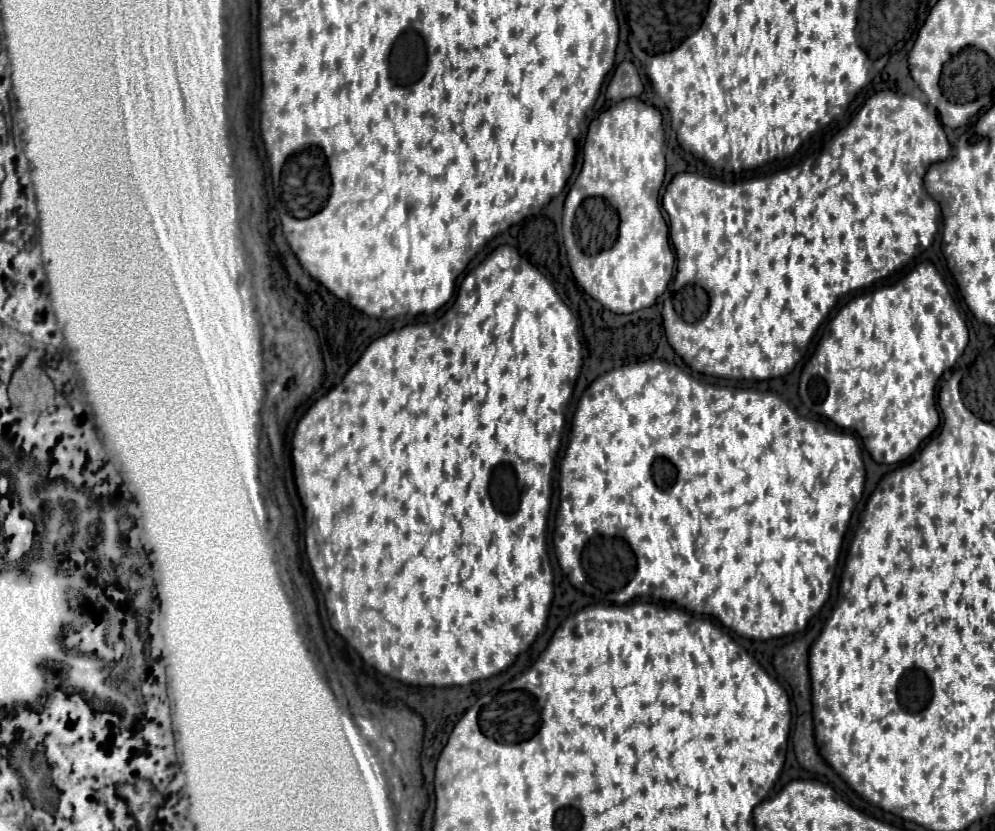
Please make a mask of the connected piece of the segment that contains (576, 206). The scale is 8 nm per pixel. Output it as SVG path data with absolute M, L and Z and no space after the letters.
M628 97L628 99L622 99L622 101L614 103L612 107L602 111L596 119L592 119L592 123L588 127L588 135L586 135L586 145L584 145L584 165L582 165L582 171L576 177L574 185L570 187L570 191L566 195L564 215L562 215L562 235L564 235L564 247L566 247L566 255L568 255L568 263L570 263L572 275L578 281L578 285L584 289L584 293L588 293L592 299L600 301L604 307L608 307L614 313L634 313L634 311L640 311L644 307L650 307L656 301L656 297L660 297L666 291L666 285L672 279L676 255L674 255L674 249L670 247L668 225L666 225L666 221L664 221L664 217L660 213L660 201L658 201L660 187L662 187L662 181L664 181L664 171L666 171L662 147L664 147L662 113L656 107L646 105L638 97Z

